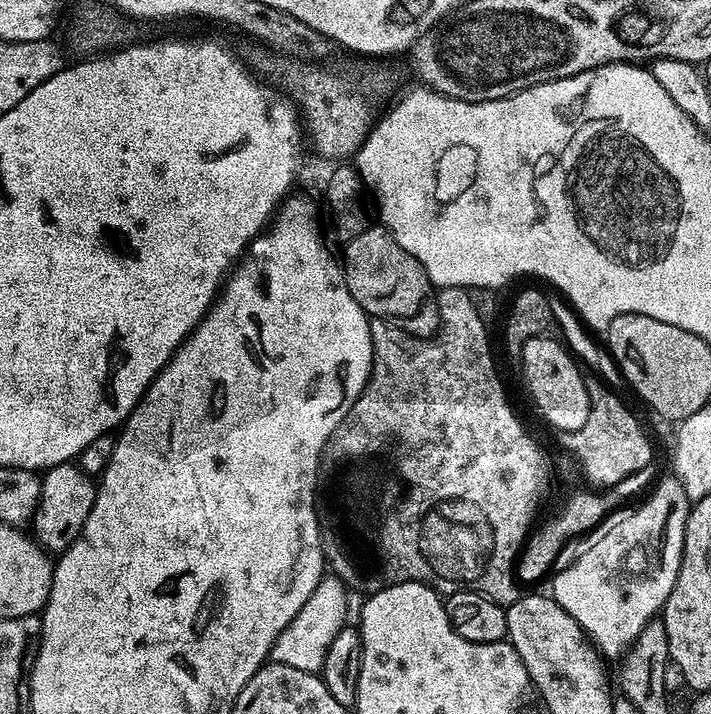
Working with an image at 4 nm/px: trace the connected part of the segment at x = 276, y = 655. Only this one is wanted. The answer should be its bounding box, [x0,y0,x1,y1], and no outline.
[269,580,347,673]

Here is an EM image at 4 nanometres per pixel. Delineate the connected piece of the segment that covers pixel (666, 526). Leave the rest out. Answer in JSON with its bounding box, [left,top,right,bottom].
[551,474,690,662]

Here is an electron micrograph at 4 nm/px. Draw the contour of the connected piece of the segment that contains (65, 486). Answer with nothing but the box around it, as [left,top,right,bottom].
[34,462,97,553]

